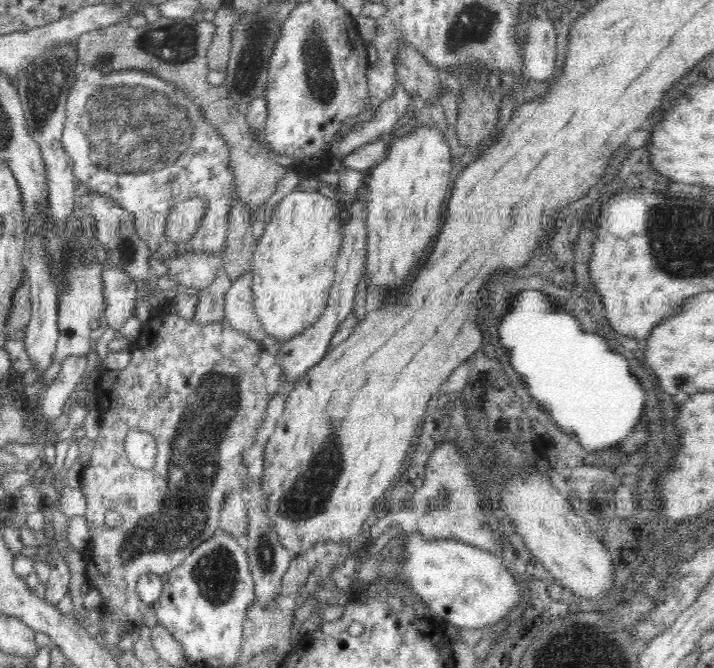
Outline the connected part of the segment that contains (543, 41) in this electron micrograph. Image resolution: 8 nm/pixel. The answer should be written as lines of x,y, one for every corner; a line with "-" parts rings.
532,13
533,19
529,24
526,31
526,39
524,40
524,54
522,54
522,59
524,59
523,69
521,70
521,75
523,81
533,78
534,80
540,80
541,82
552,80
552,76
556,74
556,27
549,19
542,21
535,17

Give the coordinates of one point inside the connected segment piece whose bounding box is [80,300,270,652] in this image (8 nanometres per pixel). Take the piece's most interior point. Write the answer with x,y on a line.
197,389

